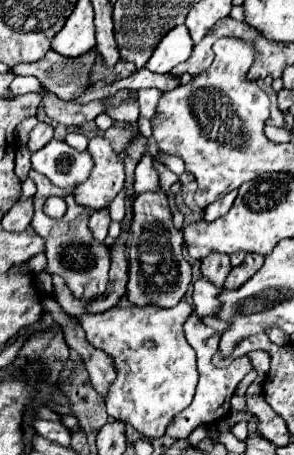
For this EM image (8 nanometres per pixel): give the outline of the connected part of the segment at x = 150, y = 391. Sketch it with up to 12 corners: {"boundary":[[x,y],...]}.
{"boundary":[[66,282],[54,298],[114,358],[108,414],[162,436],[192,402],[196,354],[174,308],[88,314]]}

